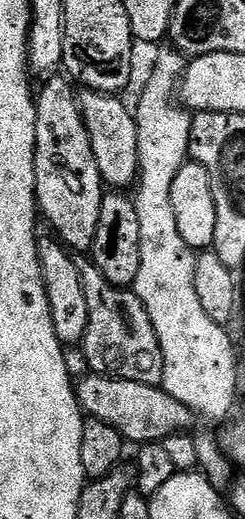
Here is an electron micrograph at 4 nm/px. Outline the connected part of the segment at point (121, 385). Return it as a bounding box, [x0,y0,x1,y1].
[76,373,195,444]

